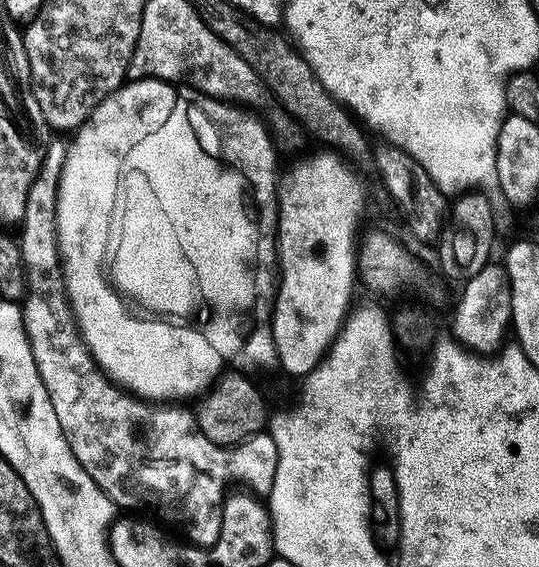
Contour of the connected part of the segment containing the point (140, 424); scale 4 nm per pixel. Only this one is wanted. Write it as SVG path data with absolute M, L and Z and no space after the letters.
M37 187L30 191L30 199L26 207L26 215L22 222L22 230L24 235L18 239L20 246L20 254L24 257L24 275L26 278L27 296L22 301L22 312L24 315L24 330L28 333L28 342L32 348L34 355L34 363L40 372L42 383L46 387L46 391L50 395L50 403L54 403L54 411L58 415L58 423L62 427L64 437L72 445L72 450L76 453L76 458L82 463L82 467L89 471L96 471L100 465L100 457L105 457L108 460L108 465L120 477L136 477L138 484L144 488L144 497L165 517L168 521L176 521L176 525L185 533L186 536L192 540L191 544L196 547L207 547L213 545L218 539L220 524L223 519L224 502L226 500L226 492L224 488L227 487L228 481L241 481L244 485L249 485L253 489L251 492L264 493L264 495L271 494L274 488L276 479L276 468L278 467L278 451L274 439L264 431L255 435L249 436L248 442L245 445L236 445L233 449L223 449L223 444L214 442L206 436L198 424L198 417L195 412L187 413L186 410L180 409L184 407L165 407L160 403L149 403L147 400L141 399L123 389L116 384L115 381L109 379L104 370L96 364L91 353L88 352L88 346L84 344L84 338L80 336L80 329L76 326L76 318L72 315L72 306L68 303L68 295L64 287L64 275L60 263L60 246L56 244L56 190L49 187Z

